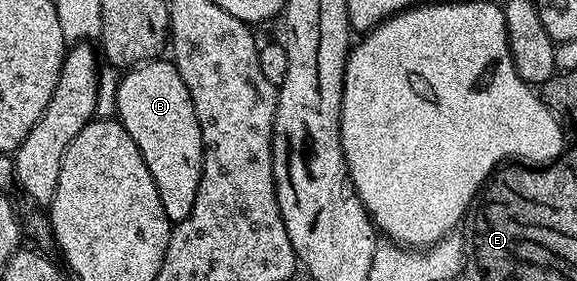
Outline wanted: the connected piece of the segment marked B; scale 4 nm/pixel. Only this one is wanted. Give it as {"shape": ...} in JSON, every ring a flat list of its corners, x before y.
{"shape":[[167,58,137,64,122,76,123,81,113,92,117,119,129,130,133,142,137,142,167,217,173,222,189,218,203,173,203,139,193,98,174,63]]}

